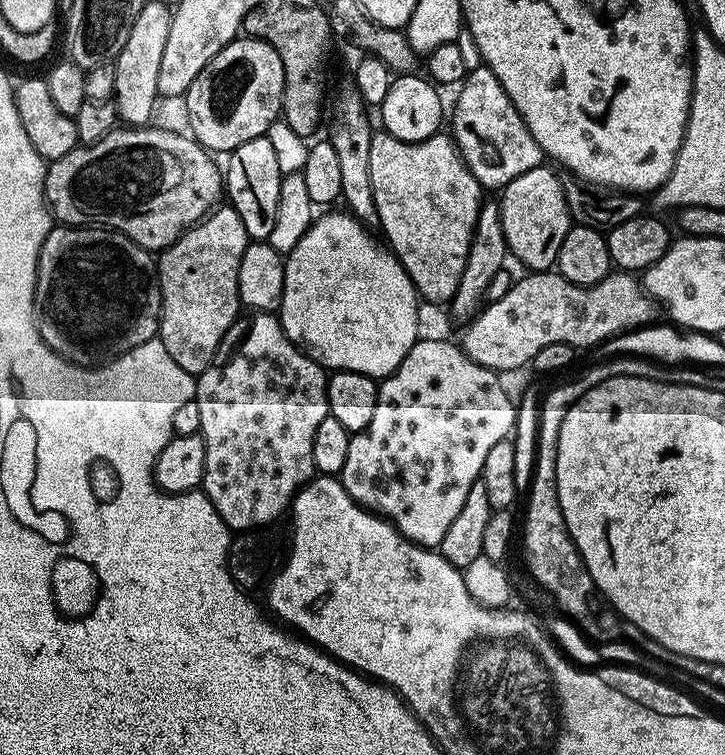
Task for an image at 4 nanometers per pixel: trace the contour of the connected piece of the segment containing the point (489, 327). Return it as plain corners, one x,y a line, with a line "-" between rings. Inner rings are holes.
555,270
547,272
529,271
528,276
517,279
498,301
488,302
480,311
467,321
464,337
458,340
465,354
478,362
478,366
486,366
492,372
505,374
515,368
531,365
534,354
546,346
568,344
577,350
592,348
595,344
603,345
614,336
629,330
651,325
657,319
658,305
644,290
643,283
635,275
613,270
606,278
596,284
575,284

